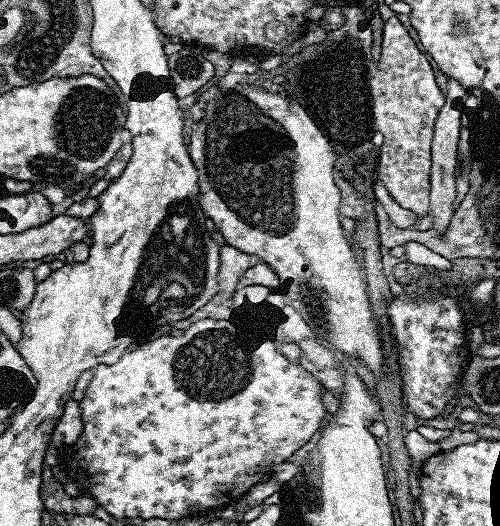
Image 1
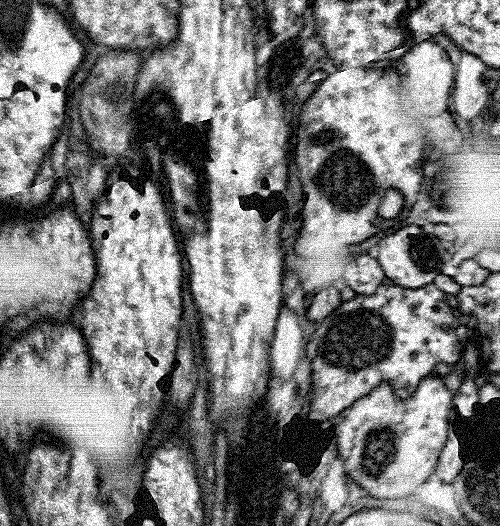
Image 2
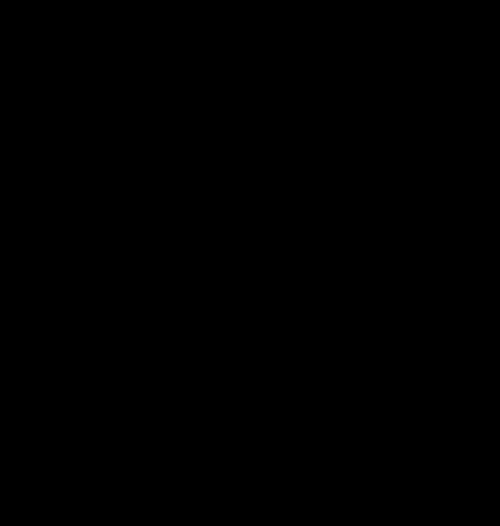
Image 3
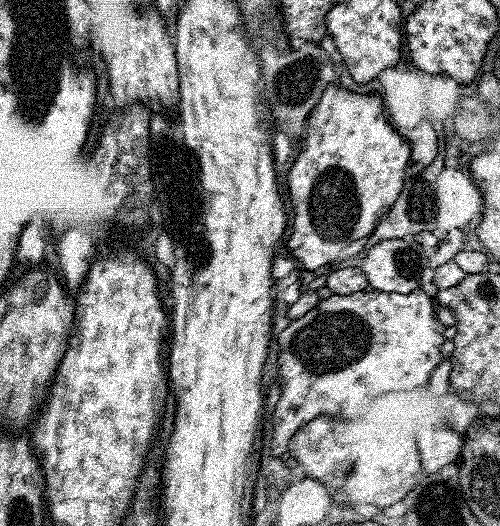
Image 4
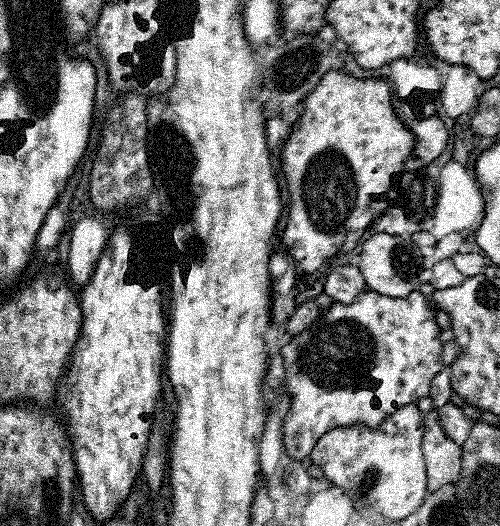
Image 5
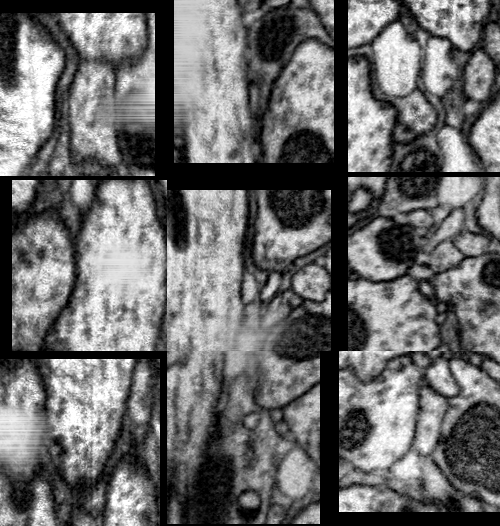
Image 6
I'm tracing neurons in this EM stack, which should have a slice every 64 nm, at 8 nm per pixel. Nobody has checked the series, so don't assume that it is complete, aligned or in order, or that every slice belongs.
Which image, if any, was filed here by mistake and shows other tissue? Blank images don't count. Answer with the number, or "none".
1

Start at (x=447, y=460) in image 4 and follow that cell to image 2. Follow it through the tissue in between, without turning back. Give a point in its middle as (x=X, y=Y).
(x=451, y=463)

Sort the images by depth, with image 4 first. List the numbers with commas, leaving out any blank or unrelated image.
4, 5, 6, 2

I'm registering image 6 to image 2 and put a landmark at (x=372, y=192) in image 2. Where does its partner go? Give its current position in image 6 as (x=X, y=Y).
(x=318, y=203)

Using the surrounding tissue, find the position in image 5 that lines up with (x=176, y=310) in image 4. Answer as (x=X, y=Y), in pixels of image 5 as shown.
(x=171, y=320)

